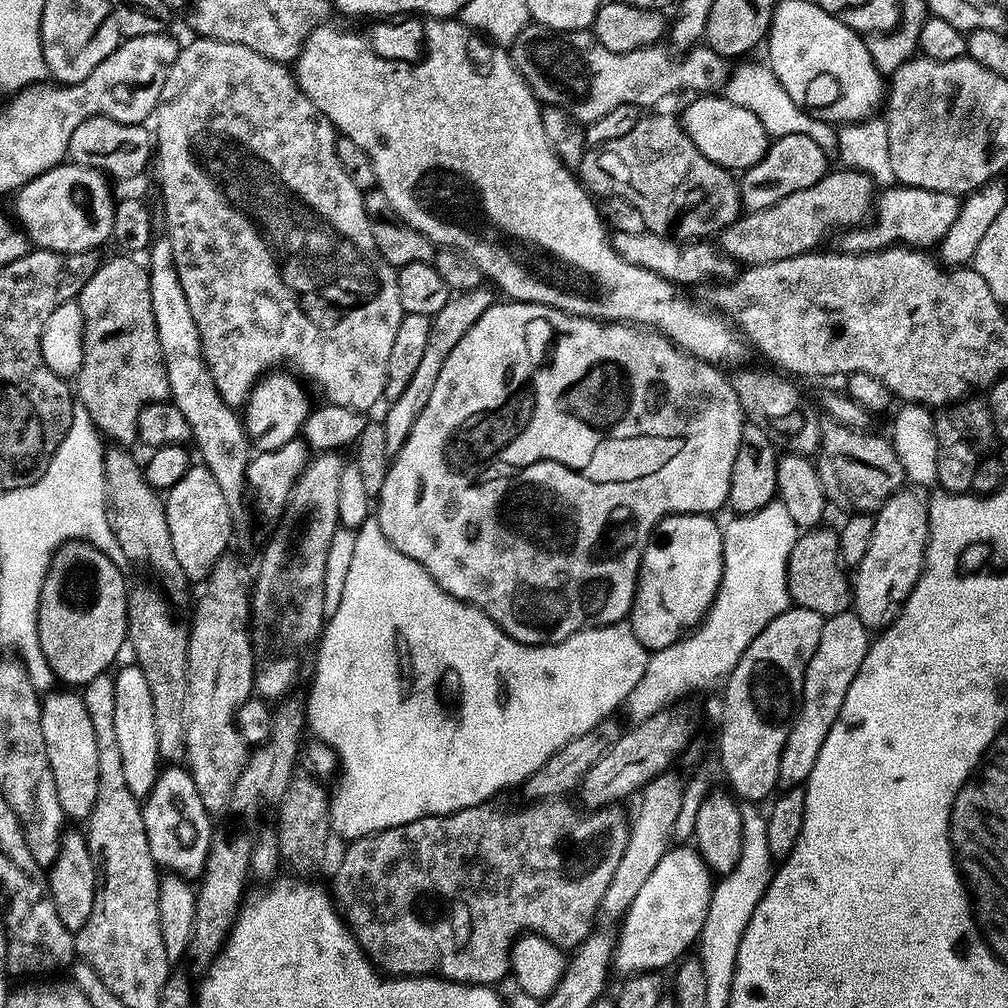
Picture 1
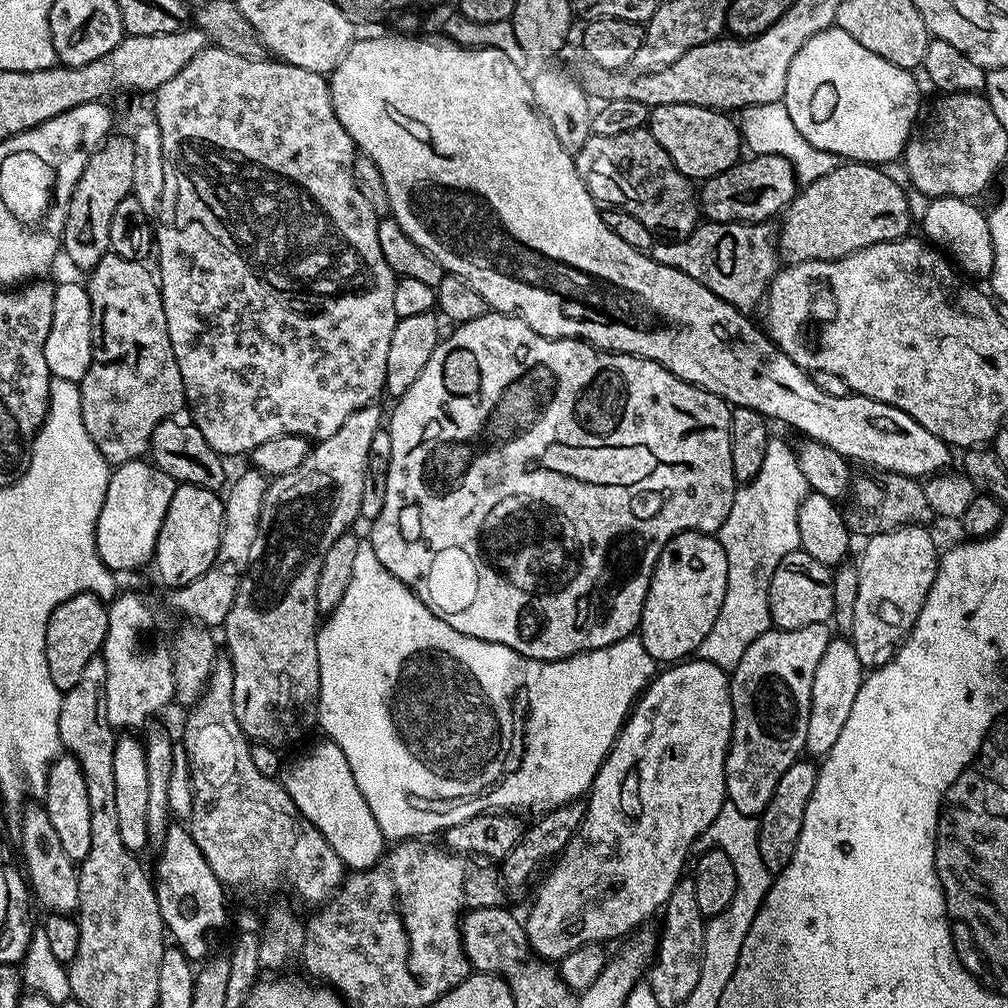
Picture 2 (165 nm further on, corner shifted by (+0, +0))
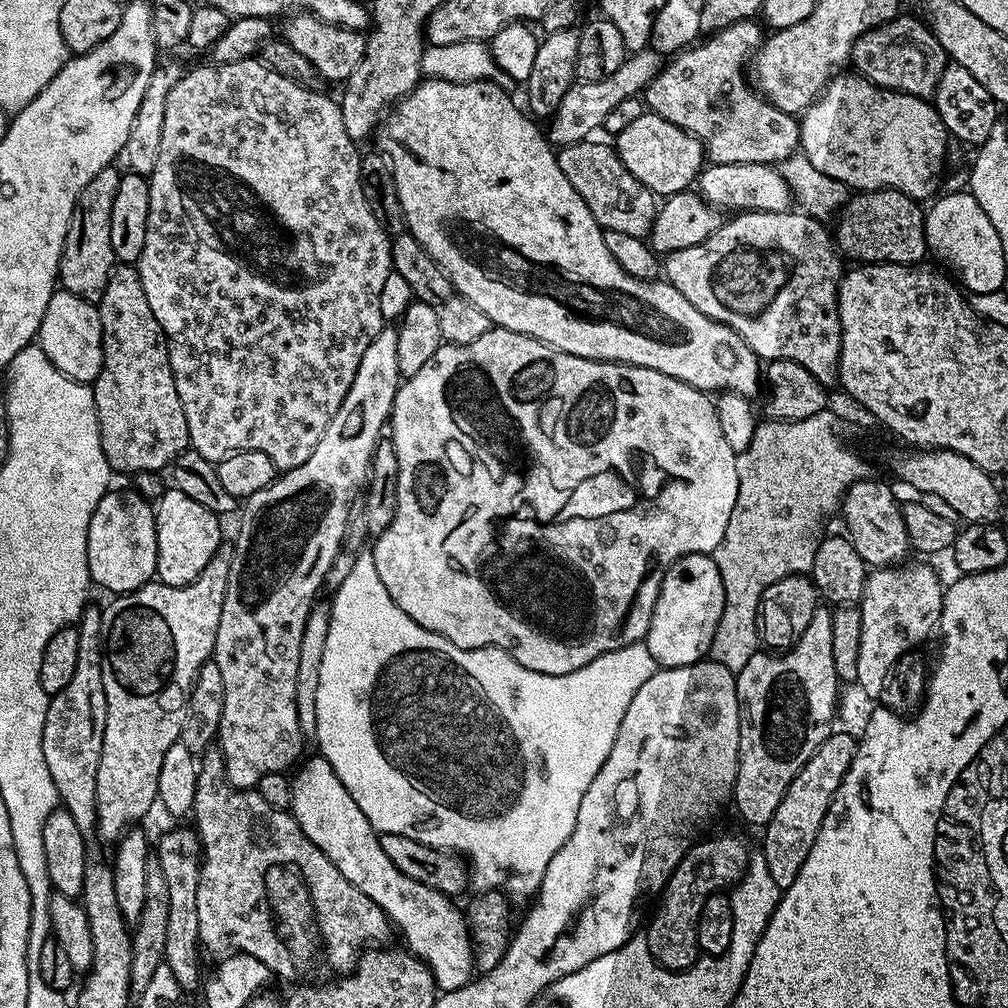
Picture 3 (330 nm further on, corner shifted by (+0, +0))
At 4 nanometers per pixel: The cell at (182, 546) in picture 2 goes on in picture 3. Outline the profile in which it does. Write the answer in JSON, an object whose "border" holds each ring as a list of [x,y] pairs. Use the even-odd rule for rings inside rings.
{"border":[[[175,486],[164,491],[154,504],[156,510],[156,537],[158,554],[156,555],[156,576],[159,583],[175,588],[185,588],[193,584],[206,570],[210,558],[221,551],[220,520],[215,512],[206,510],[202,502],[194,502],[187,494],[182,494]]]}

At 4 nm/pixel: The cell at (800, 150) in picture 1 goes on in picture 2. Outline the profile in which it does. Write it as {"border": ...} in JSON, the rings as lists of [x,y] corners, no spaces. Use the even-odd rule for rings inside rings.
{"border":[[[778,154],[769,156],[753,155],[750,160],[741,159],[730,170],[726,170],[717,176],[711,176],[709,180],[703,181],[702,187],[698,192],[701,213],[709,221],[717,224],[739,224],[741,222],[768,222],[773,218],[772,215],[783,213],[788,207],[798,191],[798,181],[792,163],[785,157]]]}

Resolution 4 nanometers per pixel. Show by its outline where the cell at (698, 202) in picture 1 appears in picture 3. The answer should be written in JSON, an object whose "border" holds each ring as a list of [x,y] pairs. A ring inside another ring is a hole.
{"border":[[[596,138],[579,140],[577,144],[565,144],[556,152],[556,161],[570,178],[570,186],[586,202],[590,214],[600,224],[605,232],[617,232],[618,234],[630,234],[631,236],[647,237],[652,230],[652,223],[656,218],[658,197],[618,158],[615,147],[611,143],[599,144]]]}

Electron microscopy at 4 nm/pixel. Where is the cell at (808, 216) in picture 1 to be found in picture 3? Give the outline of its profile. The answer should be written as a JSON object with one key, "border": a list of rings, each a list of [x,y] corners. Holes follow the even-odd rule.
{"border":[[[893,188],[860,190],[849,199],[839,213],[840,221],[834,228],[834,243],[845,257],[853,256],[856,262],[866,264],[918,264],[929,255],[924,229],[925,209],[917,201]]]}

